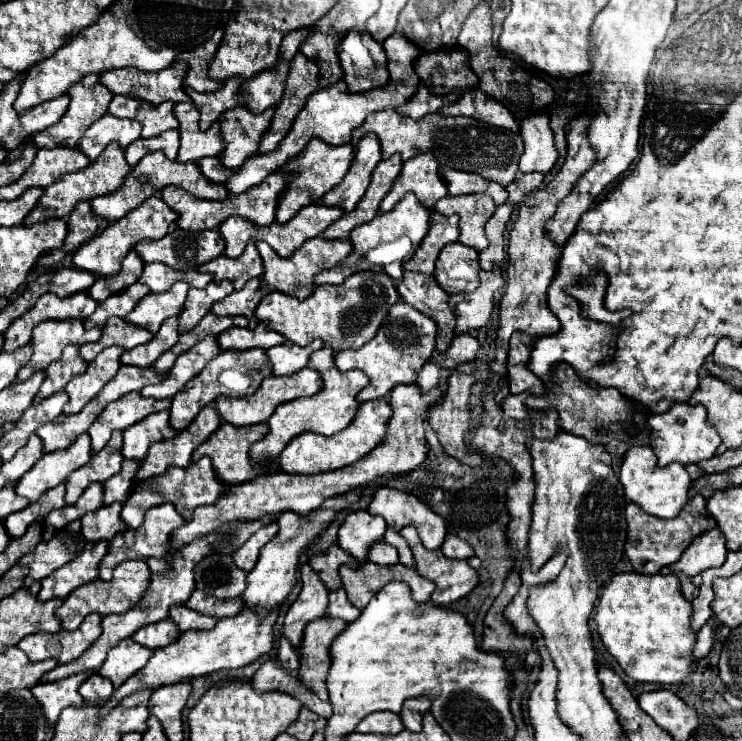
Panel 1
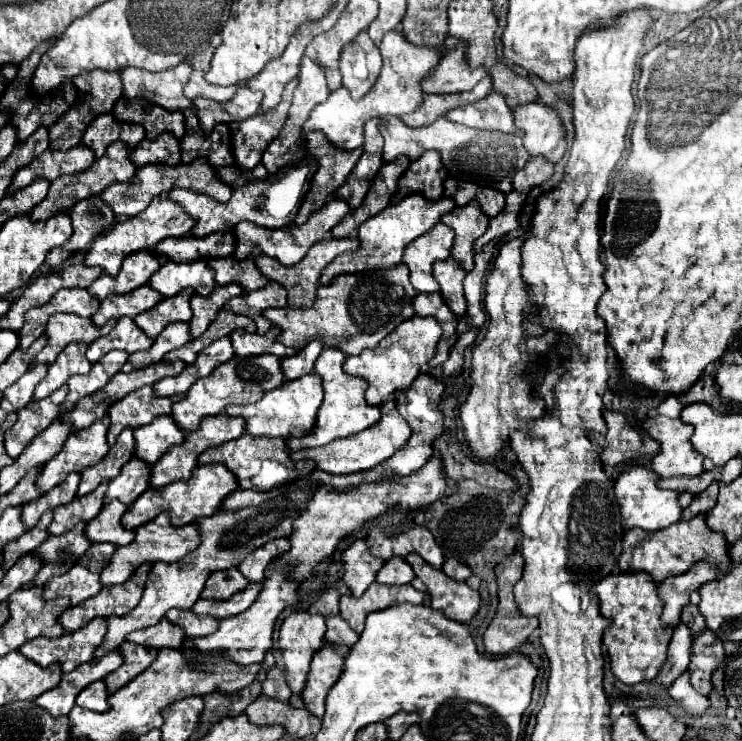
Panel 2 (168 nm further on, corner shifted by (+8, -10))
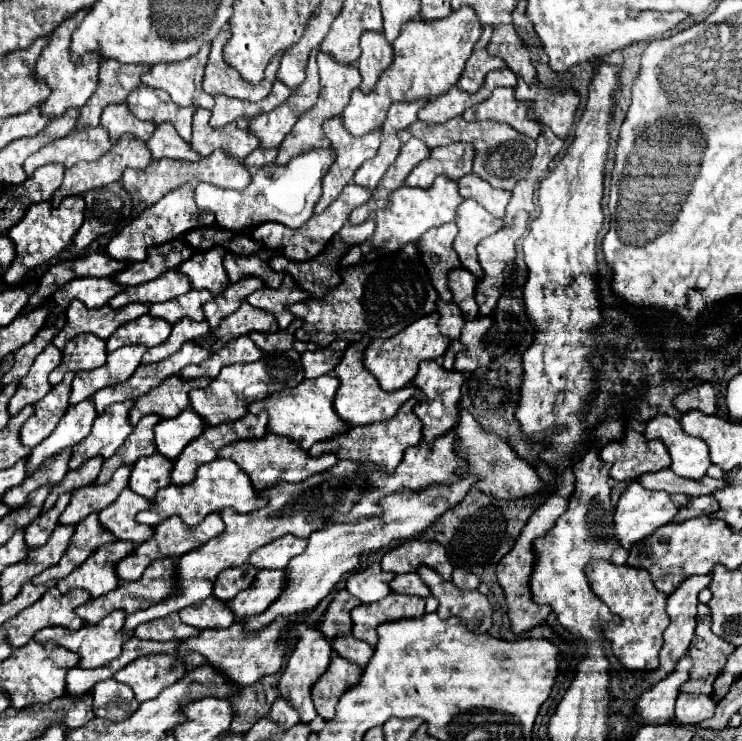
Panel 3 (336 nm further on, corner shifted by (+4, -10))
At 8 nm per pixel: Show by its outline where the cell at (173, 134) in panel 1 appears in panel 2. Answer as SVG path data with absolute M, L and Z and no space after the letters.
M162 132L154 140L142 140L130 154L132 162L142 168L146 164L166 164L176 166L180 164L180 142L176 136L170 136L170 132Z

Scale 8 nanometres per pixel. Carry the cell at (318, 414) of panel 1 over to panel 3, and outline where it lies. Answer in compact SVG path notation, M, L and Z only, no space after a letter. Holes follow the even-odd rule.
M360 340L358 346L350 344L350 346L346 348L346 352L344 352L340 364L334 368L334 374L336 374L336 378L340 380L340 388L338 388L336 398L334 398L334 410L336 410L336 414L340 416L340 420L344 420L344 422L350 424L350 426L364 426L364 424L386 422L386 420L390 420L390 418L398 412L398 408L400 408L402 402L406 402L408 398L418 398L418 396L420 396L418 388L414 388L414 386L406 386L406 388L402 388L402 390L398 390L398 392L392 392L392 394L382 392L382 390L378 388L376 378L362 366L362 352L364 352L364 348L366 348L366 340ZM368 398L370 398L376 406L380 406L380 408L368 408Z

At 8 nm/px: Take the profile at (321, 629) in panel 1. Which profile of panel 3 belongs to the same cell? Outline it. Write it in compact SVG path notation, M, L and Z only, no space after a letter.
M332 656L328 670L312 686L312 700L314 700L316 712L324 720L334 718L334 708L338 704L338 698L346 688L350 688L360 680L360 674L362 674L362 668L358 668L358 664L342 656Z

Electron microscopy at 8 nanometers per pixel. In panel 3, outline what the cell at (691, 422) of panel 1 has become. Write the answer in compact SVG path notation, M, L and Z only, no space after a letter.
M672 416L652 418L646 424L644 436L648 440L660 438L666 444L668 454L672 458L670 470L682 478L698 480L706 474L708 466L712 464L706 444L700 438L686 434L682 430L682 424Z

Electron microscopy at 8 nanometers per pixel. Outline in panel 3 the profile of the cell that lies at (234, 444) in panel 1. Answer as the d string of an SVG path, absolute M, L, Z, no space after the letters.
M266 434L266 436L254 438L254 440L232 442L218 452L218 458L234 460L250 476L252 486L256 490L272 488L274 484L284 482L284 480L286 482L302 482L308 476L320 474L322 470L326 470L338 462L338 458L334 454L322 454L318 458L310 458L308 452L302 450L294 440L290 440L288 436L278 436L278 434Z

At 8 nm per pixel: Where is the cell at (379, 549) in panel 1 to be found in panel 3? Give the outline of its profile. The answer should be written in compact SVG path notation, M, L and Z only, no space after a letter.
M406 572L406 574L396 574L394 580L390 582L392 592L400 592L400 594L416 594L426 598L430 594L430 590L426 588L426 584L422 582L422 578L418 576L418 572Z

